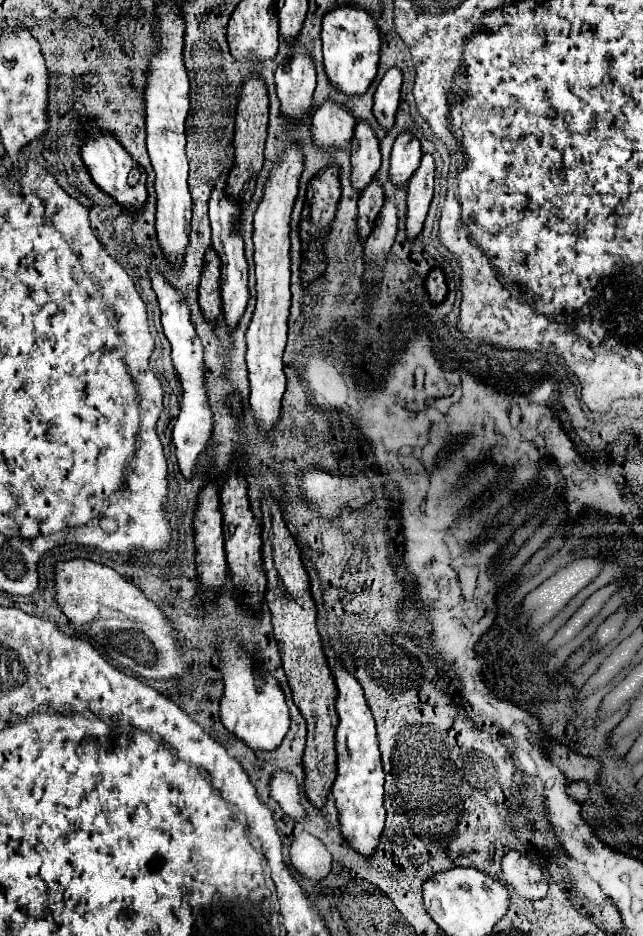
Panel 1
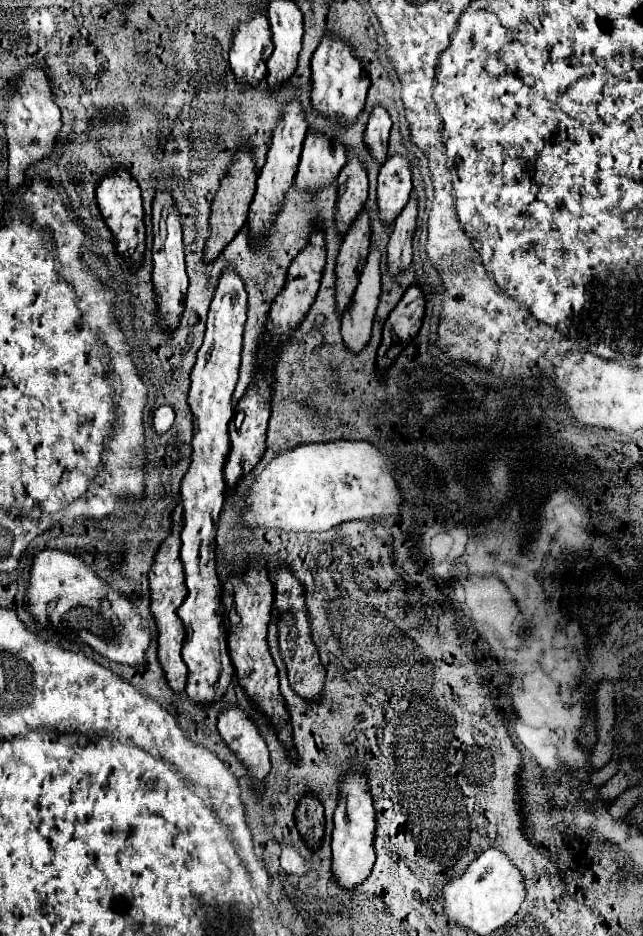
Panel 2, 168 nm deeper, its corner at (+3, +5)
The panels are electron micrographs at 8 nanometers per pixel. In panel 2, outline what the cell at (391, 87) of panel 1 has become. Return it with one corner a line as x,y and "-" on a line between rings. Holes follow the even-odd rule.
376,105
376,109
372,109
372,113
370,113
370,121
366,127
366,143
372,151
372,155
376,159
380,159
380,163
386,161
390,127
392,127
392,119
390,119
388,111
382,105

